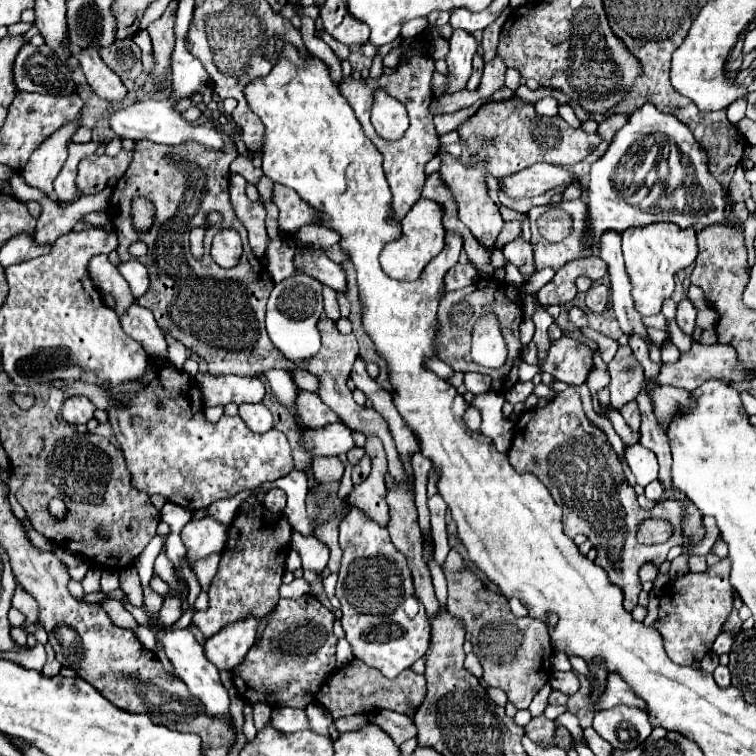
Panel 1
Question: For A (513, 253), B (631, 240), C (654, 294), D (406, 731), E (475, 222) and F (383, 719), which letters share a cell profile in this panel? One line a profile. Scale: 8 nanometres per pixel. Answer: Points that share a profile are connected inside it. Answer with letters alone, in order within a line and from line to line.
A
B C
D F
E

